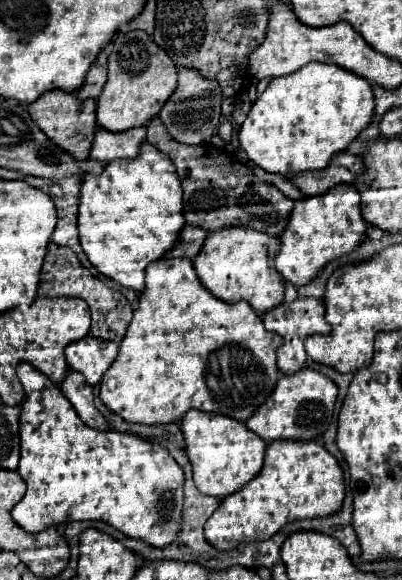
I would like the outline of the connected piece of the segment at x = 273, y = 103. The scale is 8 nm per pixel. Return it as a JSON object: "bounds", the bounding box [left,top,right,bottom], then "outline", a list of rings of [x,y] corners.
{"bounds":[239,62,375,178],"outline":[[[311,62],[297,70],[295,74],[273,78],[267,90],[253,104],[247,120],[239,130],[239,144],[245,150],[247,158],[261,170],[271,174],[281,174],[285,178],[293,178],[293,174],[323,170],[329,166],[331,158],[349,148],[349,144],[373,122],[375,102],[373,88],[365,78],[353,76],[343,68],[333,64]]]}

